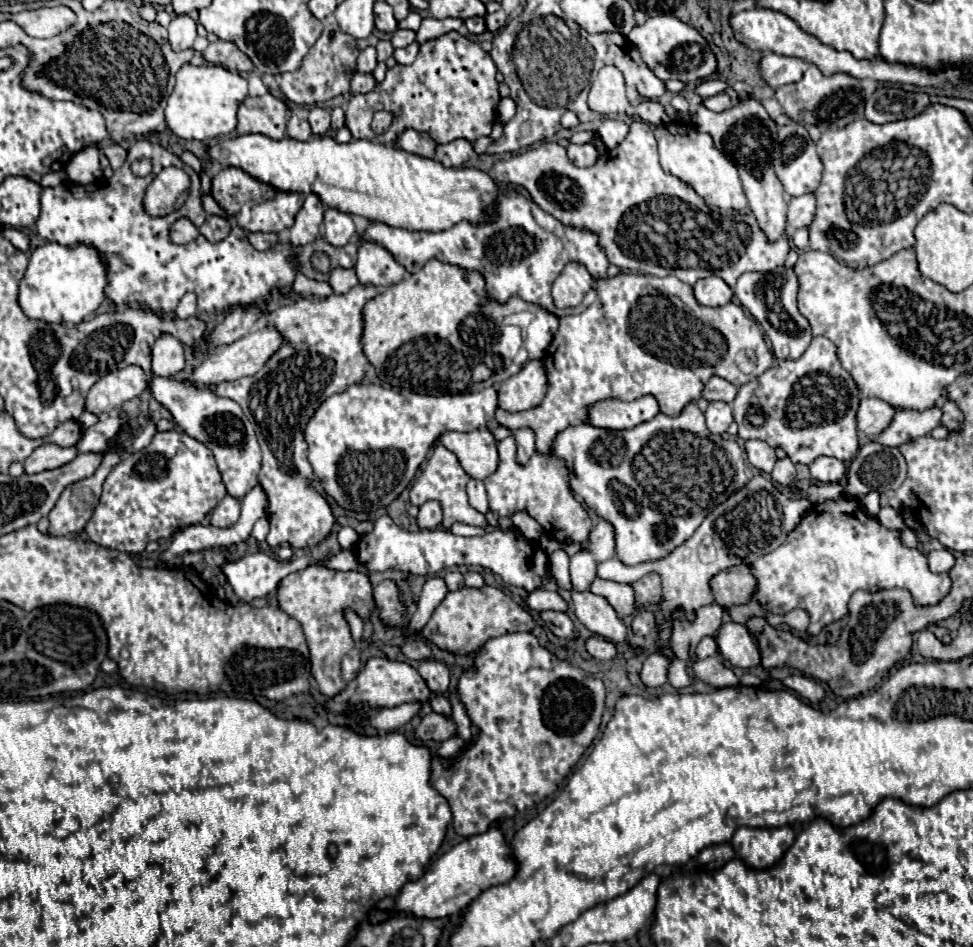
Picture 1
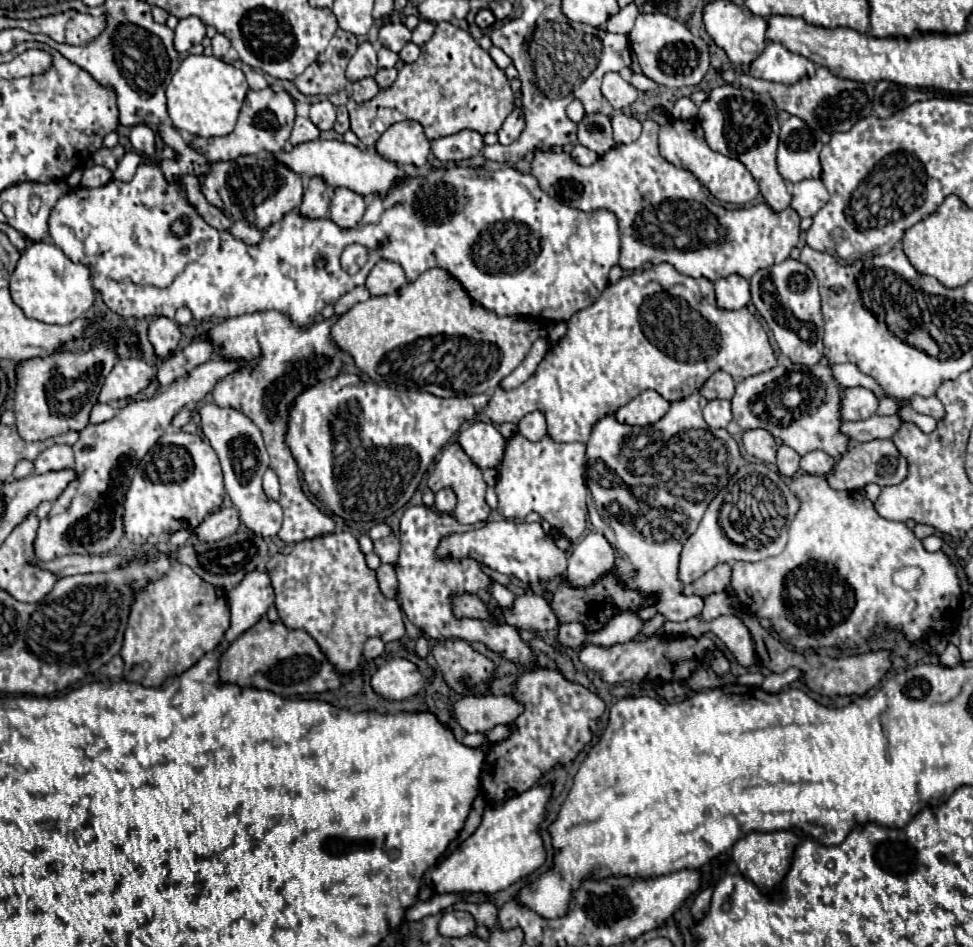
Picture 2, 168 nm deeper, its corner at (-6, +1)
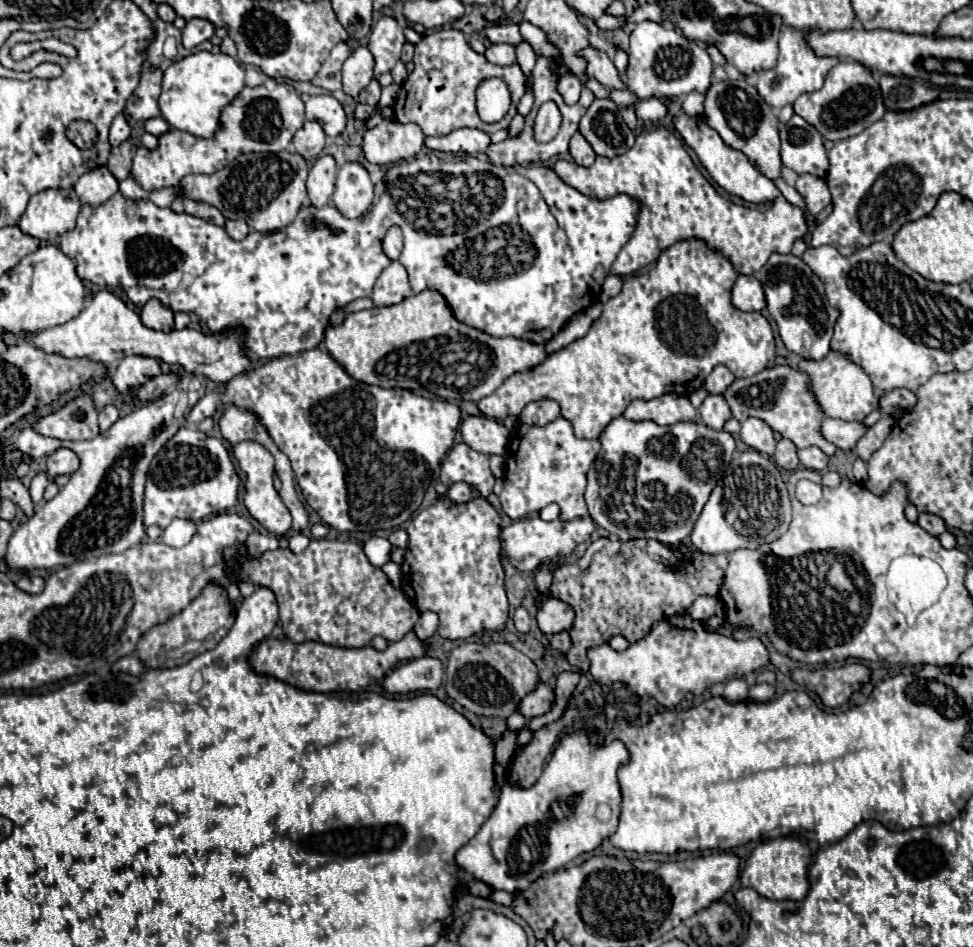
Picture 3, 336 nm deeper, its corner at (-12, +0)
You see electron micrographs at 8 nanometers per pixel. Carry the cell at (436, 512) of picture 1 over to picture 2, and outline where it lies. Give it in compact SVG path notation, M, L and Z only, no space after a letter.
M450 489L438 491L438 493L436 493L434 507L436 507L440 513L452 513L454 507L456 507L456 495L454 495L454 491L450 491Z

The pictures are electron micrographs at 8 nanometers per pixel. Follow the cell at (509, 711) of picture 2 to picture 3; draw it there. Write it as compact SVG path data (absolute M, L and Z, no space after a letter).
M538 684L536 690L528 692L520 702L516 712L522 714L526 720L532 720L534 716L542 716L552 708L554 702L554 690L550 684Z

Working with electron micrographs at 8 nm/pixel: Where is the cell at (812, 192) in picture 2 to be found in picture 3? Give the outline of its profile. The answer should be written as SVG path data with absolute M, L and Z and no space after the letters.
M802 174L796 182L796 190L804 198L806 210L812 216L816 216L820 210L824 210L832 202L824 178L818 178L818 176L812 176L812 174Z

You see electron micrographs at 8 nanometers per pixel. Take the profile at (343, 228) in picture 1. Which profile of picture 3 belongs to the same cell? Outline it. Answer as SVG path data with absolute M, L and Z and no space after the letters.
M348 162L338 170L336 190L332 196L332 204L346 218L358 218L368 212L374 198L374 186L370 182L368 172L356 164Z

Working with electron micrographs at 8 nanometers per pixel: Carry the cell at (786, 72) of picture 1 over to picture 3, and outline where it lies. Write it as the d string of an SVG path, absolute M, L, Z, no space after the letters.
M788 28L786 32L780 34L780 54L778 54L778 64L776 68L770 70L762 70L758 72L758 80L756 80L756 88L758 94L772 106L772 108L782 108L786 104L792 104L800 94L804 92L814 92L818 88L822 88L826 74L830 72L830 68L838 62L838 58L818 58L804 42L804 34L800 30L792 30Z

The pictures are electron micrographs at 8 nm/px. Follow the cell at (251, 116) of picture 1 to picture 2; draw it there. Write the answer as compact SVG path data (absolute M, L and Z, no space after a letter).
M266 87L262 91L248 91L246 93L236 127L230 135L210 137L210 139L194 137L190 147L196 149L198 153L202 153L208 163L230 161L230 159L236 159L240 155L254 155L260 151L280 153L286 139L290 137L292 125L294 125L294 101L292 101L292 97L284 89L274 91L272 87Z

